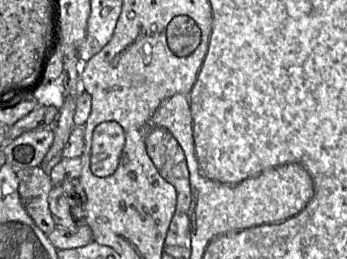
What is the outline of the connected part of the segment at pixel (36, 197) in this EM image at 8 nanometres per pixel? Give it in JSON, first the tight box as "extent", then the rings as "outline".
{"extent":[16,166,56,235],"outline":[[[40,166],[16,172],[21,202],[36,226],[46,235],[56,224],[49,209],[49,193],[54,184],[50,175]]]}

